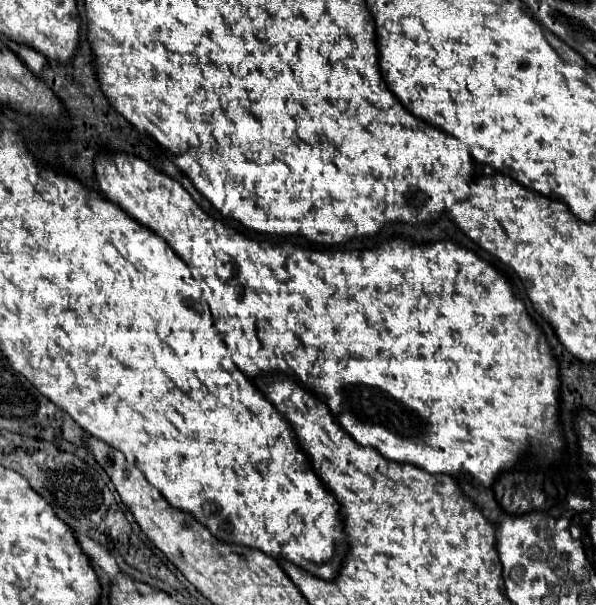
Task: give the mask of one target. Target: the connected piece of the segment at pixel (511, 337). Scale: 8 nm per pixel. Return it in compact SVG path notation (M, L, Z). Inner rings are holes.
M107 153L107 155L97 155L97 159L95 159L95 173L97 173L97 181L99 181L99 187L101 187L101 191L103 191L103 193L105 193L105 197L107 197L107 199L109 199L109 201L113 201L113 203L115 203L115 205L117 205L117 207L121 207L121 209L123 209L123 211L125 211L125 213L127 213L127 215L129 215L129 217L133 217L133 219L135 219L135 221L139 221L139 223L141 223L141 225L145 225L145 227L149 227L149 229L153 229L153 231L155 231L155 233L157 233L157 235L161 235L161 237L163 237L163 239L165 239L165 241L167 241L167 243L169 243L169 247L171 247L171 249L173 249L173 251L175 251L175 253L177 253L177 255L179 255L179 257L181 257L181 259L183 259L183 261L185 261L185 263L187 263L187 265L189 265L189 269L191 269L191 273L193 273L193 277L195 277L195 281L197 281L197 283L199 283L199 285L201 285L201 293L203 293L203 295L205 295L205 305L207 305L207 307L209 307L209 311L211 311L211 313L213 313L213 323L215 323L215 329L217 329L217 331L219 331L219 333L221 333L221 337L223 337L223 341L225 341L225 345L227 345L227 347L229 347L229 351L231 351L231 357L233 357L233 363L235 363L235 365L237 365L237 367L239 367L239 369L241 369L241 371L243 371L243 373L245 373L245 375L247 375L247 377L249 377L249 379L255 379L255 377L261 377L261 375L289 375L289 377L293 377L293 379L295 379L295 381L297 381L297 383L299 383L299 385L301 385L301 387L305 387L305 389L307 389L307 391L313 391L313 395L317 395L317 399L321 399L321 401L323 401L323 403L325 403L325 405L327 405L327 407L329 407L329 411L333 411L333 415L335 415L335 417L337 417L337 421L339 421L339 423L341 423L341 427L345 427L345 431L349 431L349 435L353 435L353 439L357 439L357 443L361 443L361 445L367 445L367 447L375 447L375 449L377 449L377 451L381 451L381 455L385 455L385 459L393 459L393 461L401 461L401 463L409 463L409 465L415 465L415 467L421 467L421 469L425 469L425 471L429 471L429 473L445 473L445 475L451 475L451 477L455 477L455 479L465 479L465 481L467 481L467 483L473 483L473 485L475 485L475 487L477 487L477 485L481 485L481 487L485 487L485 489L489 489L489 487L491 487L491 485L493 485L493 483L495 483L495 479L497 479L497 477L499 477L499 475L501 475L501 473L507 473L507 471L513 471L513 469L515 469L515 465L517 465L517 463L519 463L519 461L521 461L521 459L527 459L527 457L529 457L529 459L531 459L531 461L533 461L533 463L534 463L534 464L535 464L535 465L532 465L532 467L531 467L531 468L534 468L534 467L535 467L535 466L536 466L536 465L538 465L538 466L539 466L539 467L541 467L541 468L547 468L547 467L548 467L548 466L549 466L549 465L552 465L552 466L558 466L558 464L559 464L559 463L560 463L560 461L553 461L553 460L561 460L561 457L563 457L563 453L561 453L561 451L563 451L563 447L565 447L565 439L563 439L563 433L561 433L561 415L559 415L559 391L561 391L561 375L559 375L559 363L557 363L557 359L555 359L555 355L553 355L553 351L551 351L551 347L549 347L549 343L547 343L547 337L545 337L545 333L543 333L543 329L541 329L541 327L539 327L539 325L537 325L537 323L535 323L535 321L533 321L533 317L531 317L531 315L529 315L529 313L527 313L527 309L525 309L525 303L523 303L523 301L521 301L521 299L519 299L519 297L515 297L515 295L513 295L513 289L511 289L511 283L509 283L509 281L507 281L507 279L505 279L505 277L503 277L503 275L501 275L501 273L499 273L499 271L497 271L497 269L495 269L495 267L491 267L491 265L489 265L489 263L487 263L487 261L483 261L483 259L481 259L481 257L477 257L477 255L475 255L475 253L473 253L473 251L469 251L469 249L463 249L463 247L457 247L457 245L453 245L453 243L449 243L449 241L437 241L437 243L433 243L433 245L411 245L411 243L407 243L407 241L403 241L403 239L393 239L393 241L387 241L387 243L383 243L383 245L379 245L379 249L365 249L365 251L335 251L335 253L327 253L327 251L311 251L311 249L301 249L301 247L285 247L285 245L277 245L277 243L275 243L275 241L261 241L261 239L249 239L249 237L245 237L245 235L241 235L241 233L239 233L239 231L235 231L235 229L233 229L233 227L227 227L227 225L223 225L223 223L221 223L221 221L215 221L215 219L213 219L213 217L209 217L209 215L207 215L207 213L205 213L205 211L203 211L203 209L201 209L201 207L199 207L199 205L197 205L197 203L195 203L195 201L193 201L193 199L191 199L191 195L189 195L189 193L187 193L187 191L185 191L185 189L183 189L183 187L181 187L181 185L179 185L179 183L177 183L177 181L175 181L175 179L171 179L171 177L167 177L167 175L163 175L163 173L157 173L157 171L155 171L155 169L153 169L153 167L151 167L151 165L149 165L149 163L147 163L147 161L143 161L143 159L139 159L139 157L133 157L133 155L125 155L125 153L115 153L115 155L113 155L113 153Z

